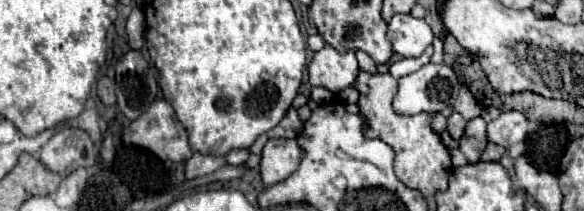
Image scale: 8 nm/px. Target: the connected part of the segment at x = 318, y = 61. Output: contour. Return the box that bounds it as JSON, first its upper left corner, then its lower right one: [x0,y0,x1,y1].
[309,45,359,93]

